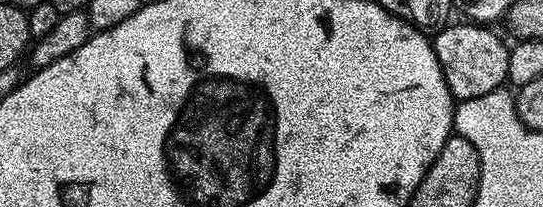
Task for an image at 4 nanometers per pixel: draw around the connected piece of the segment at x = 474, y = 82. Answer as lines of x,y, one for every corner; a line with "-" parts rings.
472,21
460,22
440,28
431,39
433,52
447,81
449,92
457,101
483,97
483,93
498,90
509,78
507,43
504,43
488,26
478,25

